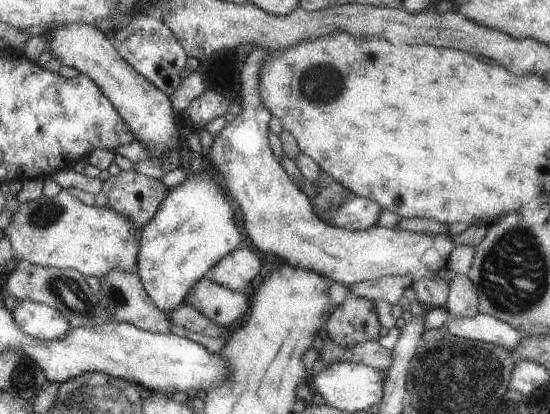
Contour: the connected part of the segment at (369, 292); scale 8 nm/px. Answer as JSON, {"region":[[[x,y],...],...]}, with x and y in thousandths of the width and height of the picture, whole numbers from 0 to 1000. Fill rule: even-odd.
{"region":[[[695,667],[687,674],[665,676],[645,686],[635,686],[635,713],[665,720],[676,727],[693,722],[711,739],[720,734],[731,703],[751,684],[745,667]]]}

